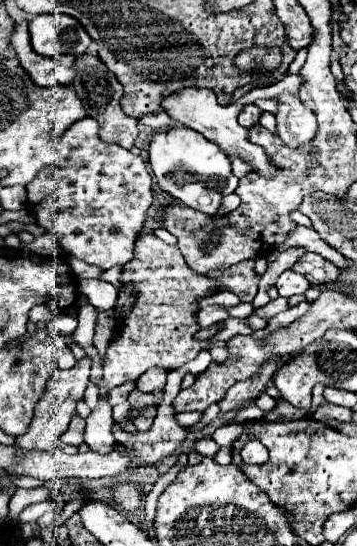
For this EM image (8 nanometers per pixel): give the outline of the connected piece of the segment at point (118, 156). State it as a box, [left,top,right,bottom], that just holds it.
[27,116,153,268]

